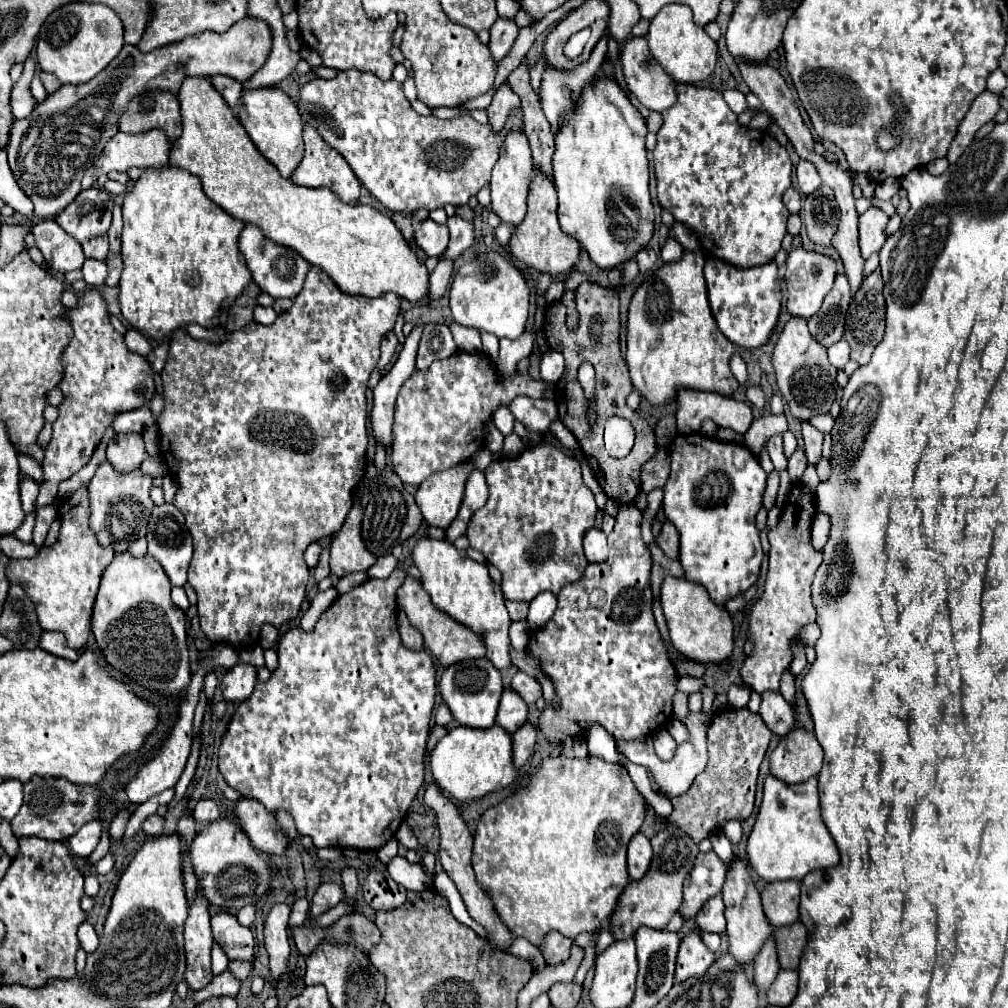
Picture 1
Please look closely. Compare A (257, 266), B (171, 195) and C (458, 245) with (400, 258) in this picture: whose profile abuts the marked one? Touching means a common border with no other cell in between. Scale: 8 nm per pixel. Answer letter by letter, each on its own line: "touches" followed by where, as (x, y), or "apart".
A: touches (279, 243)
B: touches (207, 195)
C: apart

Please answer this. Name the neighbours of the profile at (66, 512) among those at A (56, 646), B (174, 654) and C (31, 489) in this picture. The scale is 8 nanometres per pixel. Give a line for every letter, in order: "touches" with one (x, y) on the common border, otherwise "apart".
A: touches (65, 638)
B: touches (97, 592)
C: apart

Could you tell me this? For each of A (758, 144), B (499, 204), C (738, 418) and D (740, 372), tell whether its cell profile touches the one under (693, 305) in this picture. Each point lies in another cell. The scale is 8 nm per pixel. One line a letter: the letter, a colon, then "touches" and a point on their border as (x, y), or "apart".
A: touches (702, 253)
B: apart
C: touches (699, 390)
D: touches (731, 370)

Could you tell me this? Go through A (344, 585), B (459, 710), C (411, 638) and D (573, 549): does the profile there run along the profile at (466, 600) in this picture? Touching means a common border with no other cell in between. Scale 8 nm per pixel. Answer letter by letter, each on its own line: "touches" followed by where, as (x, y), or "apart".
A: apart
B: touches (493, 664)
C: apart
D: touches (502, 592)

